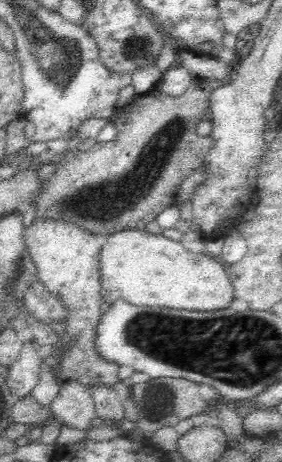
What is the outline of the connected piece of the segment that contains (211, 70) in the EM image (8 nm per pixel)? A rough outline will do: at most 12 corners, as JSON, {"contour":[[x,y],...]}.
{"contour":[[183,50],[178,57],[194,77],[222,81],[230,67],[218,57]]}

